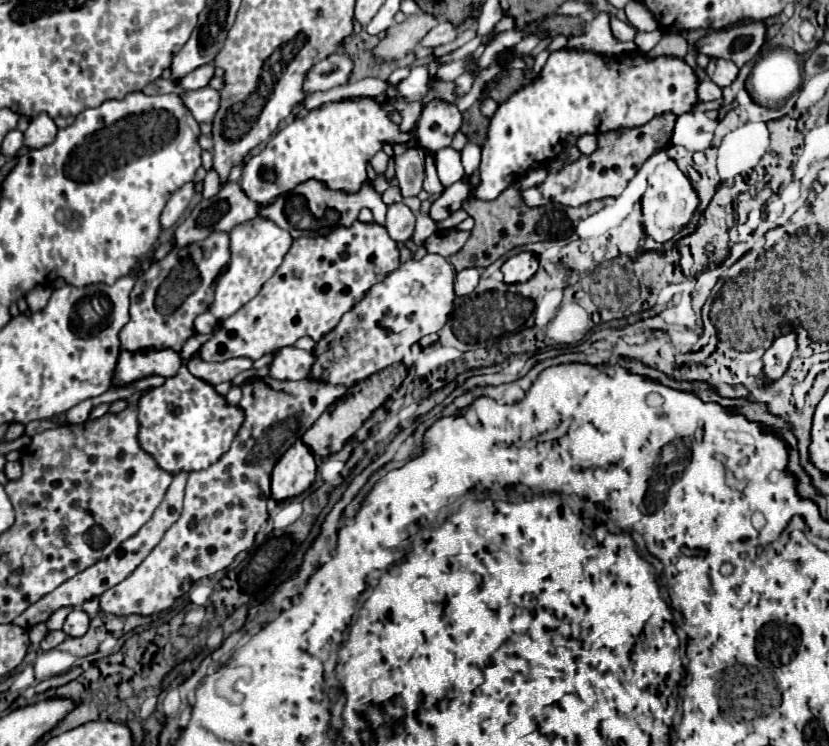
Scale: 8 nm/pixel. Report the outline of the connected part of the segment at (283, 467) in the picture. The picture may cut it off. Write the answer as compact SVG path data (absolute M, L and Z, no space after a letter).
M297 440L275 464L271 474L271 498L281 502L303 494L315 480L315 458L311 450Z

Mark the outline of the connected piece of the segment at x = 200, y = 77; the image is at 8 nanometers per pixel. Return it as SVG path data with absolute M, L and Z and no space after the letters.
M205 64L197 70L193 70L191 74L187 74L183 80L179 80L179 86L185 88L185 90L197 90L197 88L205 88L211 78L213 78L213 72L215 72L215 66L213 64Z

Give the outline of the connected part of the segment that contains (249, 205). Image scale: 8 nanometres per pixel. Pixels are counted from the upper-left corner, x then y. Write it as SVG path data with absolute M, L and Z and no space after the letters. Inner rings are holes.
M227 182L225 186L221 186L221 190L209 198L209 200L201 200L189 214L183 222L179 222L177 226L177 234L175 234L175 240L177 240L177 246L187 246L187 244L193 244L193 242L201 242L205 240L211 232L215 230L223 230L223 232L229 232L233 230L235 226L243 224L243 222L249 222L253 218L259 218L259 204L255 204L253 200L247 198L247 194L241 190L241 184L239 182Z

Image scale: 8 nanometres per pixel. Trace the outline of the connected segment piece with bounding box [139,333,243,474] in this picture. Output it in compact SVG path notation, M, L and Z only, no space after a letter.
M195 334L189 338L181 350L183 366L179 374L139 398L139 442L143 450L155 456L157 464L171 474L181 470L203 470L217 462L229 450L243 422L241 408L229 408L225 398L219 396L211 384L191 376L187 370L187 360L195 356L212 335Z

